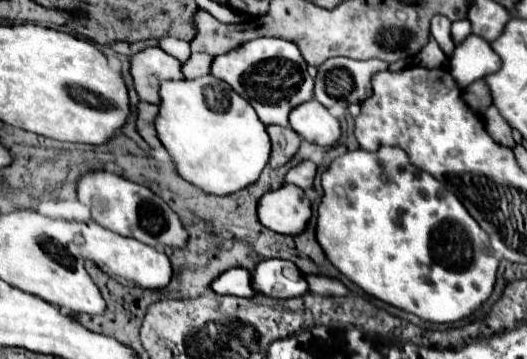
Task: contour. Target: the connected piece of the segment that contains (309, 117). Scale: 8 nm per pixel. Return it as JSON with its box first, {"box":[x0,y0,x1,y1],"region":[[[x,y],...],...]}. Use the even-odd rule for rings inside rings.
{"box":[290,100,342,146],"region":[[[318,100],[304,102],[290,114],[290,126],[308,142],[334,146],[342,138],[340,120],[334,118]]]}

